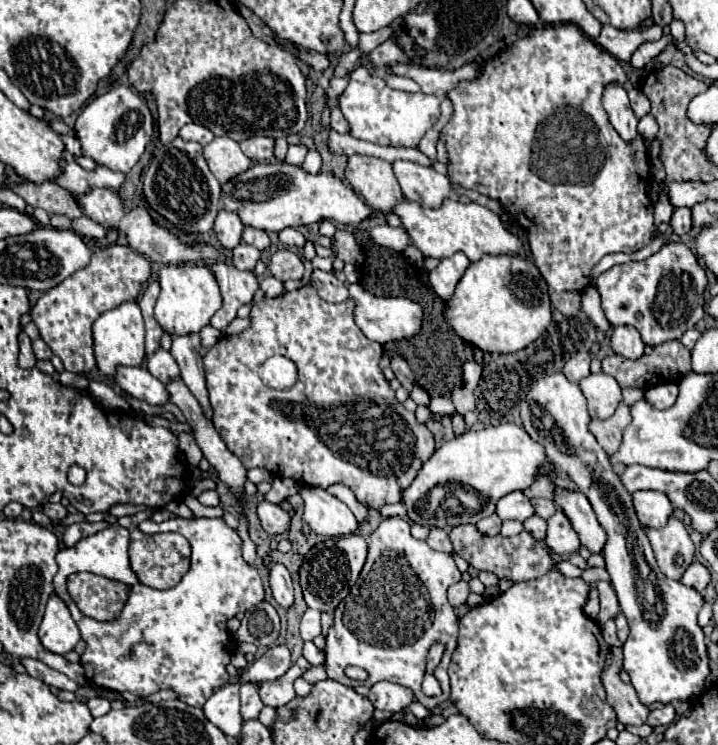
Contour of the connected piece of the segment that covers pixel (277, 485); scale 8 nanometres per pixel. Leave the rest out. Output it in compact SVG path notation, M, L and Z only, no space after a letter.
M276 477L274 481L272 481L272 489L264 495L264 499L266 501L270 501L270 503L280 503L280 501L284 501L286 497L290 497L290 495L294 495L294 493L298 493L298 483L294 483L292 479L284 479L284 477Z

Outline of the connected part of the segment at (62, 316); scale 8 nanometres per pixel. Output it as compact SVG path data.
M116 243L96 251L88 267L76 271L70 279L64 279L58 287L52 287L38 299L30 311L30 317L36 323L44 343L62 359L66 371L88 375L94 369L92 323L104 311L110 311L124 301L136 301L142 287L148 283L150 273L150 261L142 253L128 245Z

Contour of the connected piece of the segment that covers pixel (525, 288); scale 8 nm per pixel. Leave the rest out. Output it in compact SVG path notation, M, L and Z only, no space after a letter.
M484 255L458 281L446 305L446 319L466 343L486 353L514 353L534 343L552 323L548 285L538 267L522 255Z

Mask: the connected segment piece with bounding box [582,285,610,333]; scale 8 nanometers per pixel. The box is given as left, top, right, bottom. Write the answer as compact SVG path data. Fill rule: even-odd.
M590 285L590 287L586 287L586 289L582 291L582 309L584 309L584 313L590 317L590 321L592 321L594 325L598 325L604 333L610 329L610 323L608 323L608 319L604 317L604 311L602 311L602 307L600 307L600 295L598 295L598 291L596 291L594 285Z

